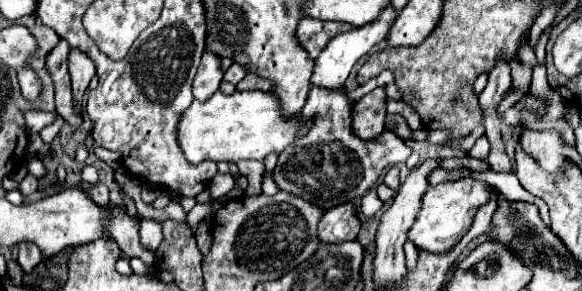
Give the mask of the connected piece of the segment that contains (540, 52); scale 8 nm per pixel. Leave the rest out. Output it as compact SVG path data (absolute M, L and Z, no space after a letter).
M547 27L540 36L537 45L533 48L537 62L540 65L546 65L546 45L549 40L553 27Z

